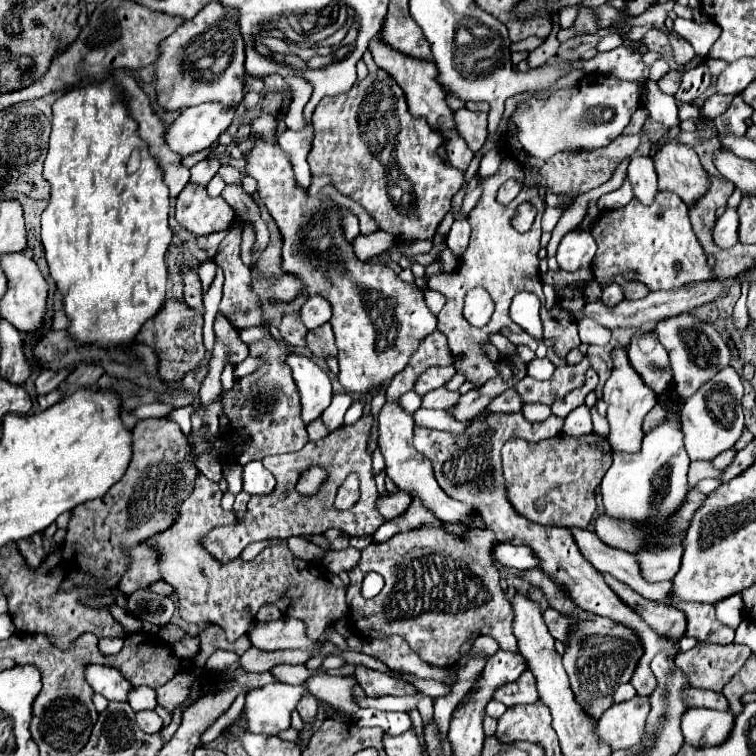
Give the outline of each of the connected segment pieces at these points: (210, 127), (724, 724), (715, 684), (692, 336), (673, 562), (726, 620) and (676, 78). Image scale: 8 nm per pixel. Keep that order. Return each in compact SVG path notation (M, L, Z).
M202 103L182 109L180 117L168 127L166 141L182 157L212 147L218 137L232 125L236 107L220 103Z
M688 709L682 717L682 733L686 743L694 747L710 747L726 741L732 731L734 715L730 711Z
M698 643L690 651L679 652L676 665L686 673L692 687L722 691L750 655L746 645Z
M676 315L660 321L654 331L670 355L670 363L674 369L674 387L682 399L694 395L694 391L698 391L698 387L702 387L706 379L714 379L714 375L718 375L722 367L730 365L730 349L720 333L712 325L702 323L696 317Z
M672 539L670 547L656 547L656 549L644 549L636 555L636 559L640 561L642 567L642 575L648 581L666 581L666 579L674 579L678 567L680 567L680 559L682 559L682 547L680 547L680 539Z
M740 593L722 599L722 601L716 605L716 617L718 617L718 621L722 621L724 625L736 629L736 627L740 625L742 617L744 617L744 603L742 603Z
M670 71L670 73L666 73L666 75L658 81L658 87L660 87L662 93L666 93L666 95L674 95L674 93L678 91L678 87L680 87L680 79L682 79L682 73L678 73L678 71Z

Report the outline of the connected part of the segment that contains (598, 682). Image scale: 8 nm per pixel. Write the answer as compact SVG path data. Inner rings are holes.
M528 569L522 573L522 577L528 579L532 585L538 585L544 591L550 607L580 619L578 625L572 627L572 633L568 639L570 643L566 647L562 661L564 661L564 669L570 677L570 685L572 685L572 691L576 695L576 701L586 705L584 707L586 713L590 713L594 719L600 719L600 715L612 705L612 695L618 689L618 685L622 681L632 679L634 667L638 665L638 659L642 657L642 645L640 645L636 631L632 631L630 627L622 627L620 623L614 623L612 619L598 617L598 615L592 615L592 613L578 609L570 601L570 597L566 595L566 591L562 587L558 587L540 569Z

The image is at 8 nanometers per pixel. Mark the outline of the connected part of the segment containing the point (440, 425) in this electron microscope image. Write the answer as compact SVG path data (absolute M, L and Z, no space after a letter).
M418 409L414 415L414 423L428 427L428 429L440 429L448 431L452 435L462 435L466 431L466 423L454 419L448 411L434 411L434 409Z

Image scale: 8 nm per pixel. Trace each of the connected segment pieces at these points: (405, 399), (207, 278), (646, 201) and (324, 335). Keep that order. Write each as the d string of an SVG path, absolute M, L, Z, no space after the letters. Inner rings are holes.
M408 391L400 397L400 403L402 403L402 409L412 415L420 407L420 397L416 395L416 391Z
M206 259L198 265L198 275L200 275L200 283L202 283L202 291L210 289L210 283L214 279L216 273L216 263L212 259Z
M632 157L628 165L628 179L632 183L634 195L642 205L650 205L658 193L656 171L652 157Z
M330 323L318 327L316 331L308 331L306 343L308 343L308 349L312 351L312 355L316 355L316 357L324 357L324 359L326 357L336 357L334 333L332 333Z

